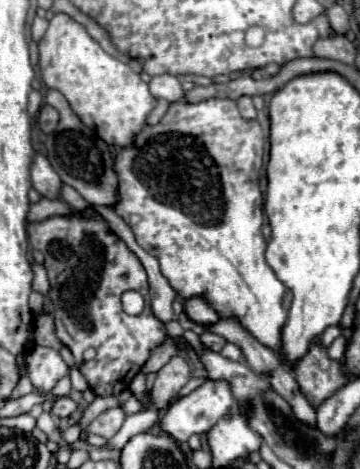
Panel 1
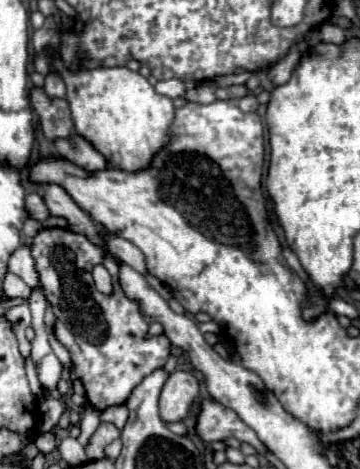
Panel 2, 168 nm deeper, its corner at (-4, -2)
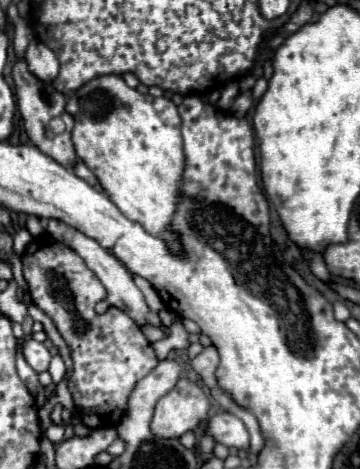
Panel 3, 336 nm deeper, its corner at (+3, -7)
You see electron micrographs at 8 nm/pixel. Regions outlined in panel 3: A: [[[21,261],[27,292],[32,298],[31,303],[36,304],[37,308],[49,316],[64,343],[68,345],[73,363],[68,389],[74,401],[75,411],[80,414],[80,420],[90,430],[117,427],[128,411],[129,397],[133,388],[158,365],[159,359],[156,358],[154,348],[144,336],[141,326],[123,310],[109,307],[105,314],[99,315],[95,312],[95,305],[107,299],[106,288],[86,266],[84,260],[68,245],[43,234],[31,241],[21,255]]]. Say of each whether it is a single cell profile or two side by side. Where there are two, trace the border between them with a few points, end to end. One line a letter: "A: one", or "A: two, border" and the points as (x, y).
A: one

